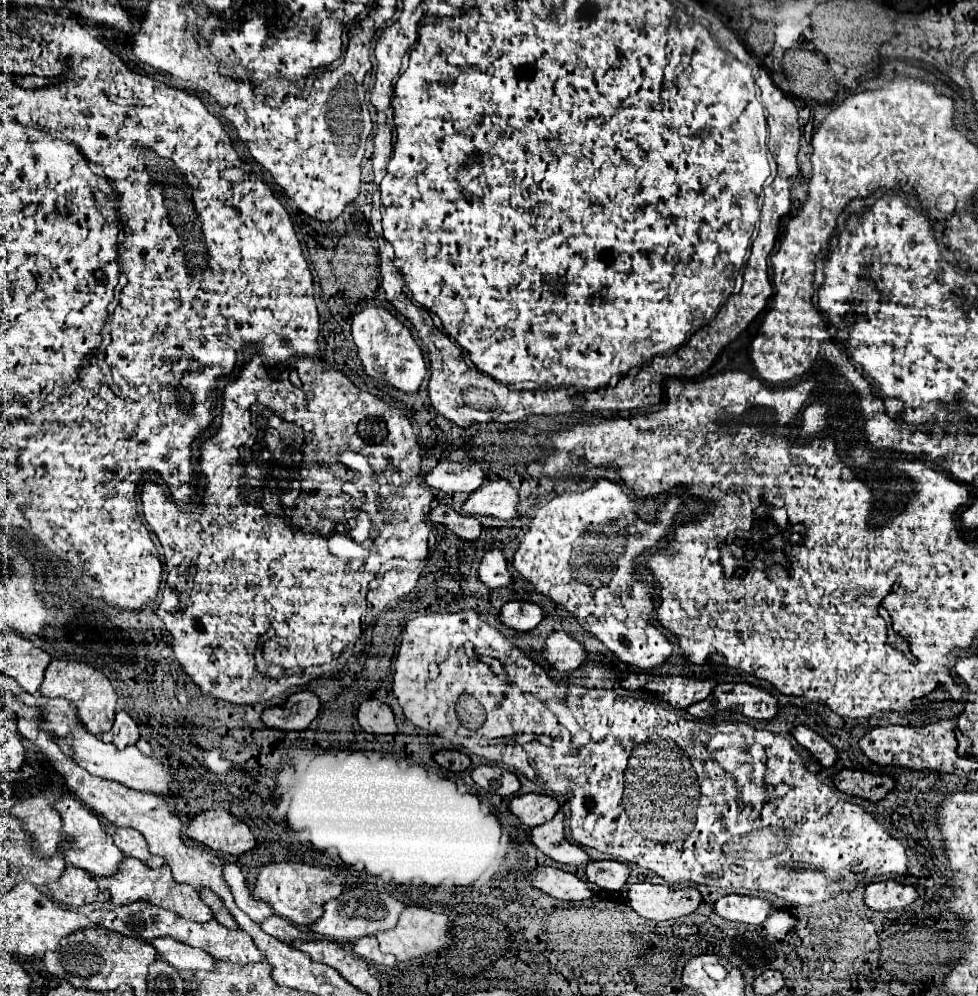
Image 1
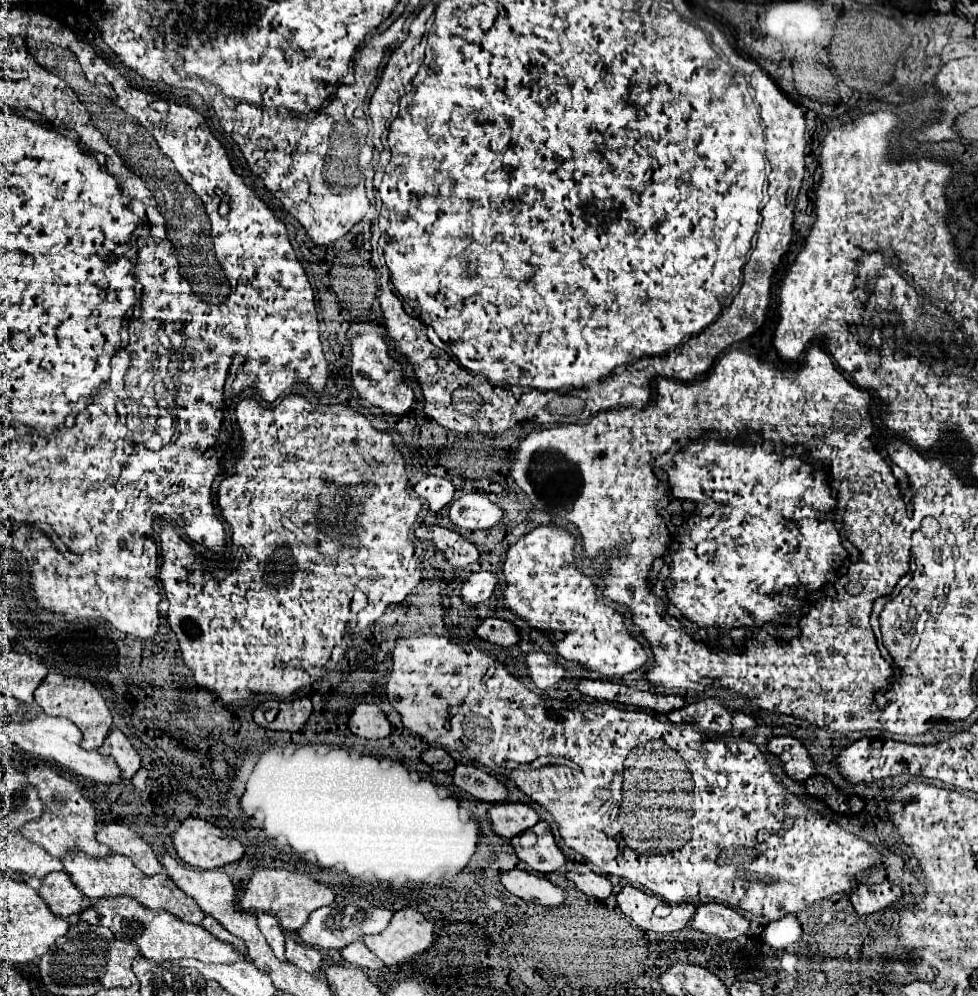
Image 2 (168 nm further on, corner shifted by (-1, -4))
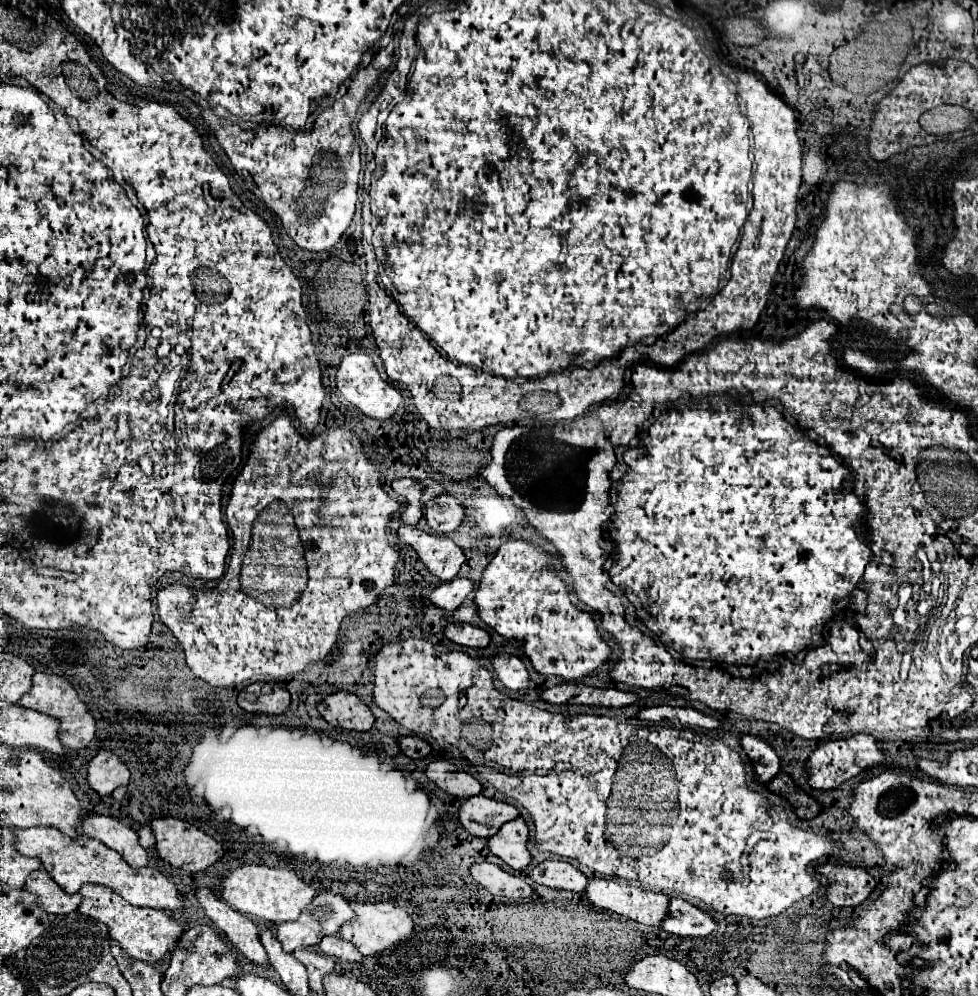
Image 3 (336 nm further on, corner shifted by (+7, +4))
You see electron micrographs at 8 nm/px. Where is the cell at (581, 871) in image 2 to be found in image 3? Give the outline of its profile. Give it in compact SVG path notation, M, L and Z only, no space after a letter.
M546 860L530 870L530 880L548 888L556 890L572 890L572 892L584 892L588 878L576 870L572 864L564 860Z

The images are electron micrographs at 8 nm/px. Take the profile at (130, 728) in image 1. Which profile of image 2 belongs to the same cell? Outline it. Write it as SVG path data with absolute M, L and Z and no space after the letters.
M112 730L98 750L102 754L110 754L116 760L116 764L120 764L122 778L132 778L136 774L136 770L140 768L138 750L132 746L132 742L126 738L126 734L120 730Z

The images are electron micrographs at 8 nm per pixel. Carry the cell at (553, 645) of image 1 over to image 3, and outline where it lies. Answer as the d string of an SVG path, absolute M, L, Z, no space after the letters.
M494 654L492 666L494 666L494 676L502 682L504 688L508 690L528 688L530 684L528 670L520 658L508 656L508 654Z

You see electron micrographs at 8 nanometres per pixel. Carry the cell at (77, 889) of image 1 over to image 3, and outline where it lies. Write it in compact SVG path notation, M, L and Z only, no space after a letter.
M44 868L34 870L34 874L30 874L30 878L24 884L24 890L38 896L36 902L46 914L68 914L74 912L82 902L80 894L64 892Z

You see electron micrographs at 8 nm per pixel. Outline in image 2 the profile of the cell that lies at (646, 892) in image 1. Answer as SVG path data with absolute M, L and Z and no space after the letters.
M634 886L622 888L616 896L620 910L632 918L640 928L654 932L676 932L684 928L694 916L694 904L668 904L666 900L658 900L654 894L638 890Z

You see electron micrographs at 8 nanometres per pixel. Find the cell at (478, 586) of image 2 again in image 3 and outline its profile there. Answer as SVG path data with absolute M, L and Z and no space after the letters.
M454 578L446 584L440 584L432 594L430 594L430 602L436 608L442 608L446 612L456 610L472 592L472 582L468 578Z

